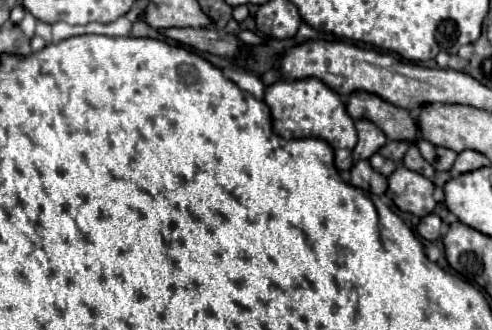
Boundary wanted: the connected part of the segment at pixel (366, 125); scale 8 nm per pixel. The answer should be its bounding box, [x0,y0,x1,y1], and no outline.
[354,119,386,161]

